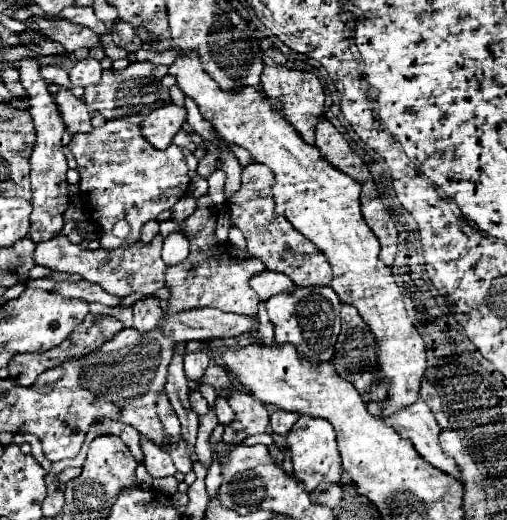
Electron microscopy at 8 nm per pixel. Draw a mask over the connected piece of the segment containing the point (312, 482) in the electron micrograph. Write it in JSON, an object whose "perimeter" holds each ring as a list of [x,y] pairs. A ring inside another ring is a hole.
{"perimeter":[[[300,417],[290,433],[286,435],[288,449],[292,451],[292,465],[294,465],[294,477],[304,485],[306,491],[316,489],[322,481],[326,483],[338,483],[342,465],[340,465],[340,455],[336,447],[336,435],[332,425],[320,417]]]}

